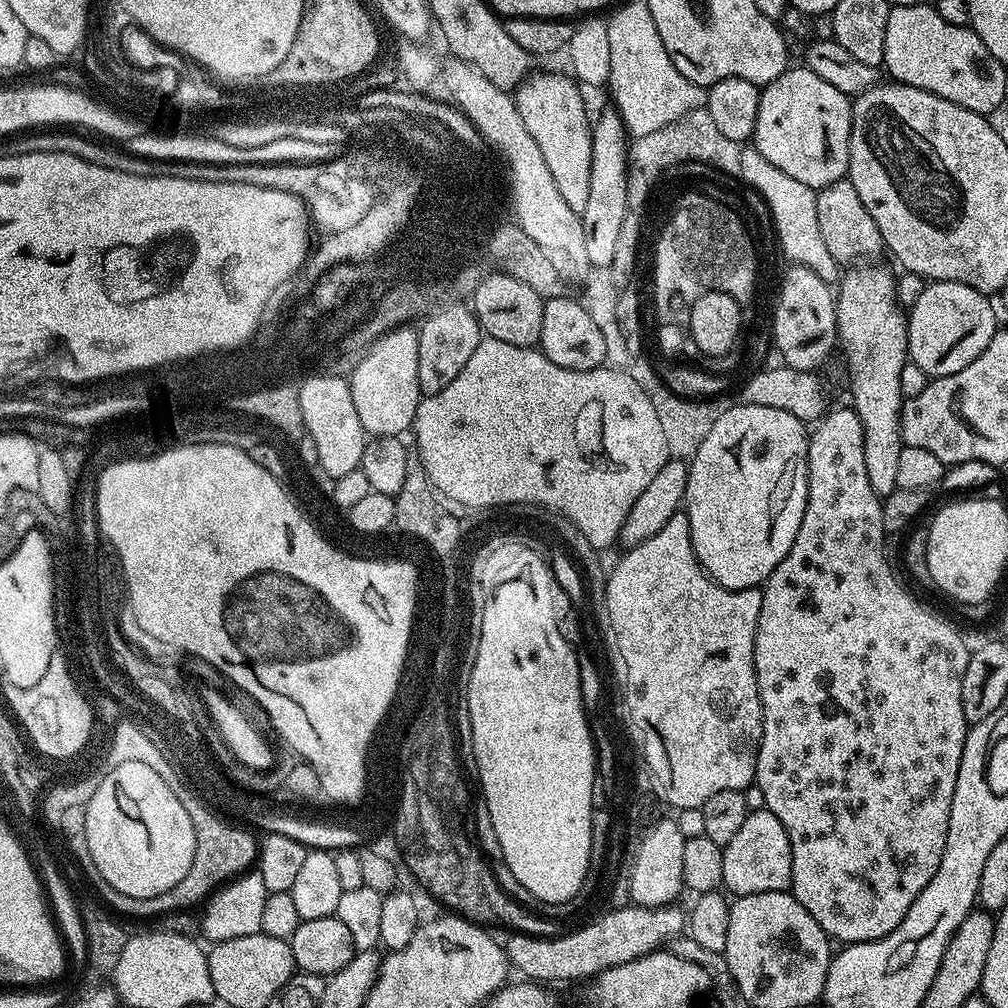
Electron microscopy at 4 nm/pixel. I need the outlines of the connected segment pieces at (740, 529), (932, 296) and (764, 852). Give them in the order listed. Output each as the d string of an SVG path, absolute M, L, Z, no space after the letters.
M737 403L735 407L728 409L725 407L721 411L720 416L714 422L714 426L711 426L710 432L706 433L706 438L703 439L697 452L691 456L688 464L688 485L684 495L692 545L696 551L698 562L715 584L721 584L732 592L763 585L764 581L778 566L778 562L782 562L782 558L786 558L790 546L794 546L794 538L798 538L798 526L802 526L802 518L806 510L806 498L808 497L808 438L810 435L809 429L803 421L784 410L742 403Z
M938 280L925 283L918 302L914 302L906 312L908 318L908 354L911 363L922 366L930 378L937 376L953 376L958 370L966 370L986 346L990 346L990 338L998 330L996 324L996 312L987 295L962 282L950 282L949 280Z
M767 810L749 812L738 834L724 845L722 874L724 888L736 896L789 891L792 887L792 851L790 838L786 838L786 826Z

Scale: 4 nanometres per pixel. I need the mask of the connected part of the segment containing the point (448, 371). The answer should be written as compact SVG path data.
M463 303L454 306L439 307L425 316L418 328L418 386L424 396L436 396L454 378L458 370L466 366L470 354L479 346L482 333L476 320L476 313Z

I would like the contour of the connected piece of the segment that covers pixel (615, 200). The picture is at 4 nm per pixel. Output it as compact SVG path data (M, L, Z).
M608 110L600 117L595 117L591 125L592 130L592 161L590 162L590 198L586 202L582 213L584 221L584 233L586 234L586 258L590 258L593 269L611 269L614 262L614 249L618 243L618 234L622 231L622 218L628 209L628 181L630 179L630 148L624 145L626 141L626 129L622 118L615 110Z

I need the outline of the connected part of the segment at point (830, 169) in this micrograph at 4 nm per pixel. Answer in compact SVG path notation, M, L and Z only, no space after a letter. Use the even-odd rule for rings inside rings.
M789 66L783 74L774 78L774 82L760 88L758 102L758 122L754 122L754 134L751 143L766 158L766 162L778 166L778 170L790 174L797 182L817 190L830 186L830 182L845 179L848 174L850 158L850 130L852 129L852 100L838 90L838 86L830 86L826 78L818 78L814 70L806 66Z

